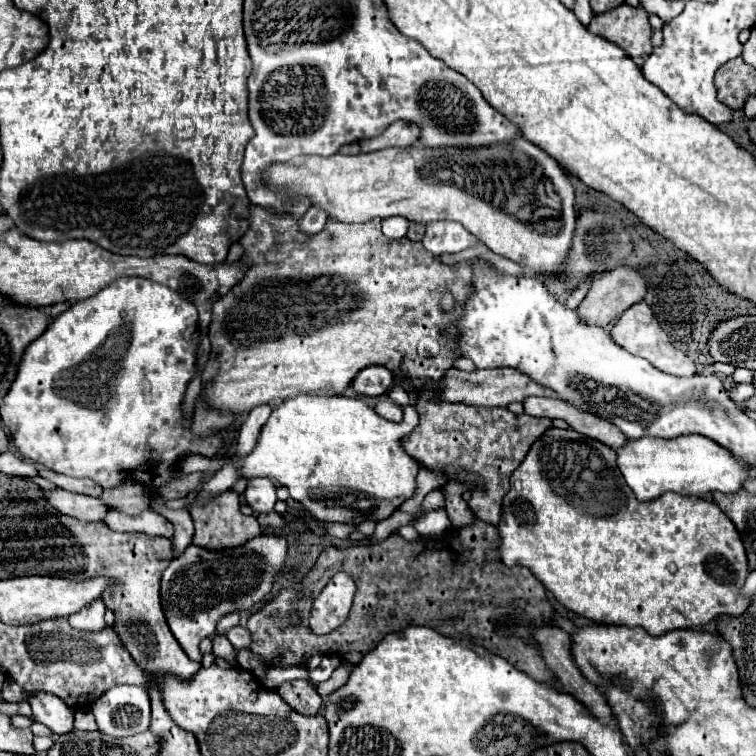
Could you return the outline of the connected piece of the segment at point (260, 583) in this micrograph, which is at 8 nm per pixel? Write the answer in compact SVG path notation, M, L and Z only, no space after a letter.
M260 534L238 548L208 550L190 544L184 554L176 556L162 574L162 608L166 622L190 660L200 662L200 642L216 632L216 624L230 612L250 610L262 602L284 568L286 538Z

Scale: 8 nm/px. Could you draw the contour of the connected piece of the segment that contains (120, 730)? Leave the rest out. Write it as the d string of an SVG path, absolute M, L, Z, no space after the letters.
M114 686L94 702L94 718L102 734L124 738L148 730L150 698L140 686Z

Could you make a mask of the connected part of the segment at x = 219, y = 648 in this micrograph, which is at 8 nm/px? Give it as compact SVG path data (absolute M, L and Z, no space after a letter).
M214 636L214 656L216 658L224 658L224 660L228 660L228 664L232 668L238 668L236 654L238 654L236 648L224 636Z

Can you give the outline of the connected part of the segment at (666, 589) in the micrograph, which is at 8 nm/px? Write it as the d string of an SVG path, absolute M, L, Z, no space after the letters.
M548 428L528 450L526 458L522 464L512 472L510 476L510 492L502 498L502 518L498 524L500 532L500 558L506 566L526 566L552 594L554 598L566 606L568 610L594 620L598 624L608 624L608 626L642 626L650 634L660 636L668 630L678 630L678 628L692 628L710 622L712 618L720 614L732 614L738 616L746 610L750 600L742 600L738 596L738 590L742 588L748 572L746 572L746 552L744 544L738 536L738 530L734 524L728 520L728 516L714 504L702 498L692 498L692 496L682 496L676 492L666 492L664 498L650 500L650 502L640 502L634 492L628 488L624 482L618 466L616 466L616 452L610 450L606 444L582 436L580 432L568 428Z

